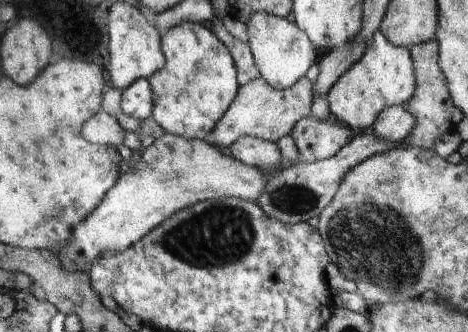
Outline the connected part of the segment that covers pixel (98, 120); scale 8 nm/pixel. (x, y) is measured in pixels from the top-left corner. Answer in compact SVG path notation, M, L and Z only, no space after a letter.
M102 108L91 120L87 120L81 128L81 136L93 144L107 144L118 147L123 144L125 130L119 121Z

